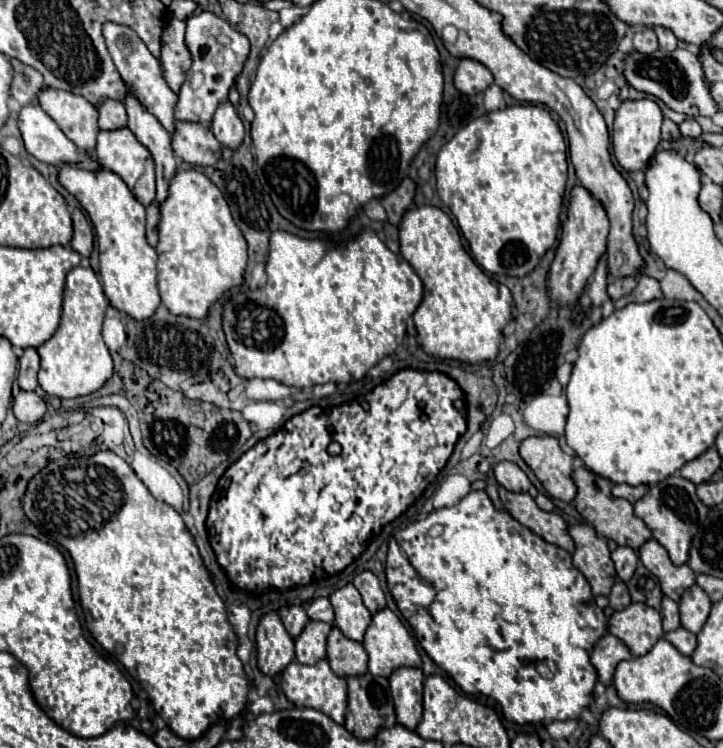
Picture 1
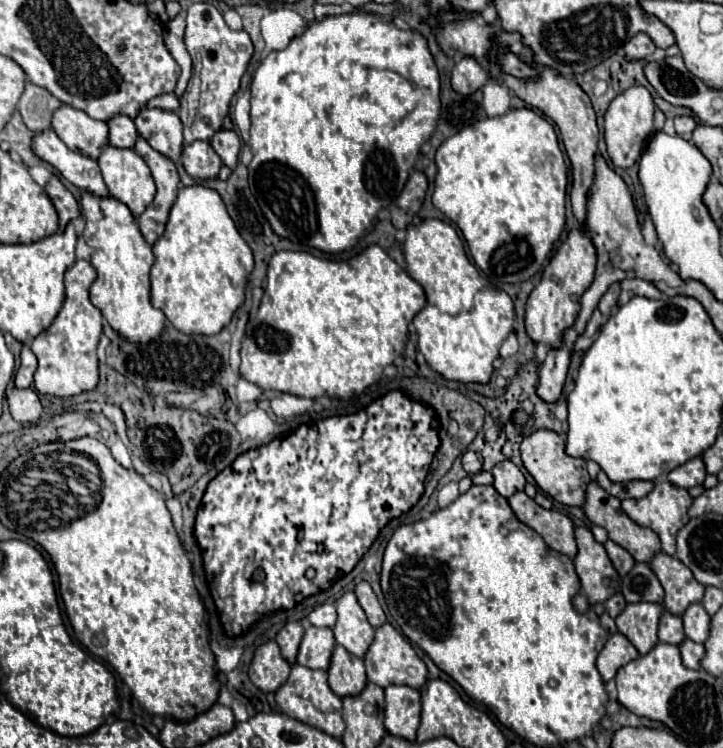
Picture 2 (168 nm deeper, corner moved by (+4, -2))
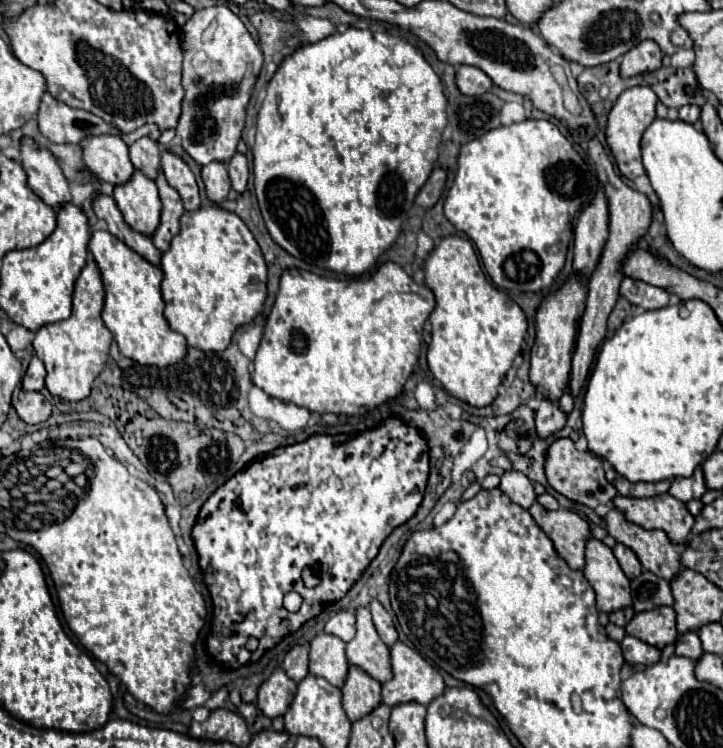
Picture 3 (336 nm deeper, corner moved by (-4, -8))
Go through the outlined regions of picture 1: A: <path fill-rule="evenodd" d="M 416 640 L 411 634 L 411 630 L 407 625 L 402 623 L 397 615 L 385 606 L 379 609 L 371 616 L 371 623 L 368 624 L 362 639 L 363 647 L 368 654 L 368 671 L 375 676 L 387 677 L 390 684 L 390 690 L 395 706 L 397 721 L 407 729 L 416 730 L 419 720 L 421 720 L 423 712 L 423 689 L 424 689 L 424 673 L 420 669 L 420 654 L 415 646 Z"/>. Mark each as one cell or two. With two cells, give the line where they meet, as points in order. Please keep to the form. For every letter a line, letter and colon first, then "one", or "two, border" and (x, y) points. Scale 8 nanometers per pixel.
A: two, border (419, 667), (399, 666), (387, 677)

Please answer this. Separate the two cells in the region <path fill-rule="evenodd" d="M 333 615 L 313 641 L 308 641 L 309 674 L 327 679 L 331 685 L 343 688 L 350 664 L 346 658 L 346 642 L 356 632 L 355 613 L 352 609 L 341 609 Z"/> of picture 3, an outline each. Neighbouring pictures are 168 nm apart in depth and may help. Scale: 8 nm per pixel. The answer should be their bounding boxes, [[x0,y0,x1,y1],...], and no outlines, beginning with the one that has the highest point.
[[322,608,356,642],[308,630,350,688]]

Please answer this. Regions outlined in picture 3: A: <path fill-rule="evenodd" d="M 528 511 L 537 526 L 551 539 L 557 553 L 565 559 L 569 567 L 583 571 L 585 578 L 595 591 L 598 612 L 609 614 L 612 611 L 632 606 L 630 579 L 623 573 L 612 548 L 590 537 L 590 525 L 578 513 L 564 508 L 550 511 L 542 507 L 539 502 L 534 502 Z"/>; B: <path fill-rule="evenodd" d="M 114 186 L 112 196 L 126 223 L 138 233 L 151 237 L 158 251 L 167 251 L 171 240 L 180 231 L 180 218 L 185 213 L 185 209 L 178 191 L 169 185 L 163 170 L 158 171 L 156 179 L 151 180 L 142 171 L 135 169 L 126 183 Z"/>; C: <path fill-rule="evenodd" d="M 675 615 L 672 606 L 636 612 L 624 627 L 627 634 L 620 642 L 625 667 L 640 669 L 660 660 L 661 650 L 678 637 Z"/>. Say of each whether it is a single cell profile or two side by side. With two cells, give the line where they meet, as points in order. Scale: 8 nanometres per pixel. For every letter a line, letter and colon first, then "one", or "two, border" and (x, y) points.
A: two, border (590, 538), (585, 542), (584, 565), (582, 569)
B: two, border (154, 180), (161, 208), (159, 222), (151, 237)
C: two, border (626, 635), (634, 635), (660, 650)

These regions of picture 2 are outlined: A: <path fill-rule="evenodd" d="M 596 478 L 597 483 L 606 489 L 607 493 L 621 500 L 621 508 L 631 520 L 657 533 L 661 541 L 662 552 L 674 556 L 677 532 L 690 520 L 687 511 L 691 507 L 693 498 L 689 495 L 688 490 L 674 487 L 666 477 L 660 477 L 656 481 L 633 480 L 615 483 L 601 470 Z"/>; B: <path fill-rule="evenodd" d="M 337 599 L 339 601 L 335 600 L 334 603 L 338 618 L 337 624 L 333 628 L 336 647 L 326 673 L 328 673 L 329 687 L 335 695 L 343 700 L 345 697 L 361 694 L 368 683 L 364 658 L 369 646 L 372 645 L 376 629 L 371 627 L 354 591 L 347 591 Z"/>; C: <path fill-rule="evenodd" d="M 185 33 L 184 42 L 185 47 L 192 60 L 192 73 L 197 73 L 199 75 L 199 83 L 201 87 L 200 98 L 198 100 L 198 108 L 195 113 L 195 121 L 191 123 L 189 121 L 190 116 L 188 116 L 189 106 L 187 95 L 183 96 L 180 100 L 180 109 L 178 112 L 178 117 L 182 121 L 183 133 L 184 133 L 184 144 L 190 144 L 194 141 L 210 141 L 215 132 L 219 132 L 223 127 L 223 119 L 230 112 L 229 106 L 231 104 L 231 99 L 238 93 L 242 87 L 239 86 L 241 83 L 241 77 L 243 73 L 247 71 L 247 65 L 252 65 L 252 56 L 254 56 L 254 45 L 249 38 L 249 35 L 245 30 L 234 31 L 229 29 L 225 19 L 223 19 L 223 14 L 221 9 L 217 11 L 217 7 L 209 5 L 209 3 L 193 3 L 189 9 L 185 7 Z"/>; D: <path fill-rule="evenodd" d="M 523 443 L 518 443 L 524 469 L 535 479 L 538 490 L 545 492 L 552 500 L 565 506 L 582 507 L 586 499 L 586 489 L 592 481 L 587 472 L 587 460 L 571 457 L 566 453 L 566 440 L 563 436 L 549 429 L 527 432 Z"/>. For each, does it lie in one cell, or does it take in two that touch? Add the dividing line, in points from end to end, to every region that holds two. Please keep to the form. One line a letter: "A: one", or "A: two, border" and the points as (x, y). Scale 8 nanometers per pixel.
A: two, border (655, 481), (653, 487), (643, 496), (623, 498), (621, 500)
B: two, border (336, 644), (340, 644), (363, 660)
C: one
D: one

